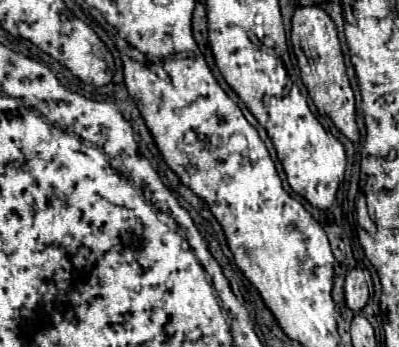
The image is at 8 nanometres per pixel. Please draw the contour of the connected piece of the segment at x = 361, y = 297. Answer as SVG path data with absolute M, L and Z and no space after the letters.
M353 268L343 284L343 294L345 294L345 302L353 312L359 312L367 300L369 300L369 288L363 276L361 268Z

